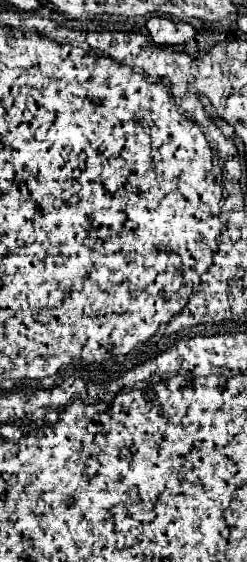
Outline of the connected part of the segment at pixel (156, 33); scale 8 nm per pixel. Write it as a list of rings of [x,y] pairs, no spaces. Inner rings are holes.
[[[163,16],[147,20],[147,30],[155,44],[183,44],[195,36],[195,28],[187,22],[173,22]]]

